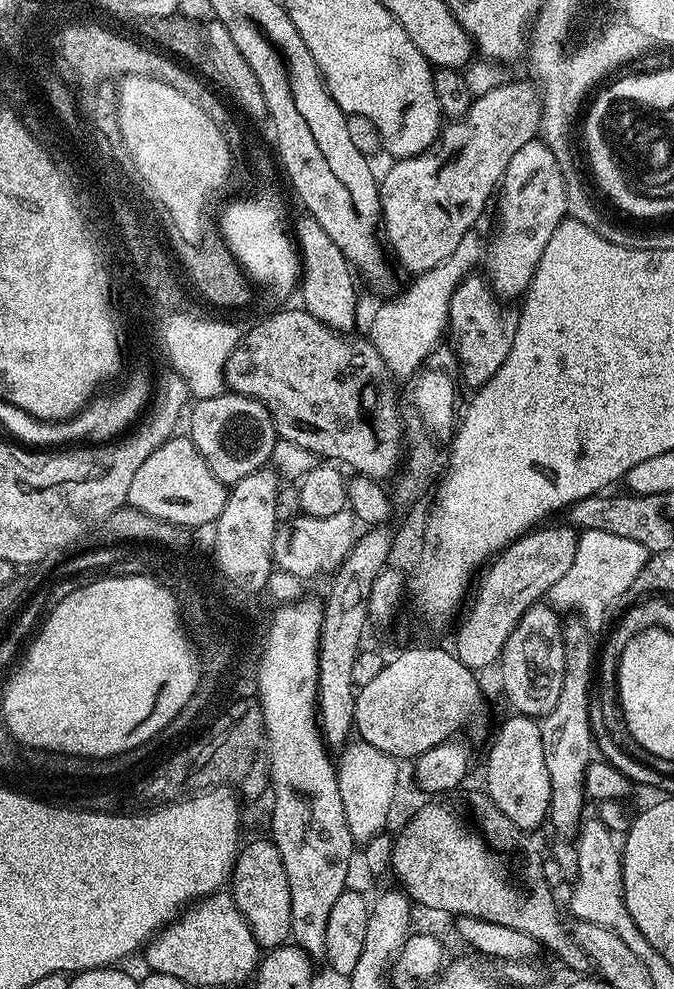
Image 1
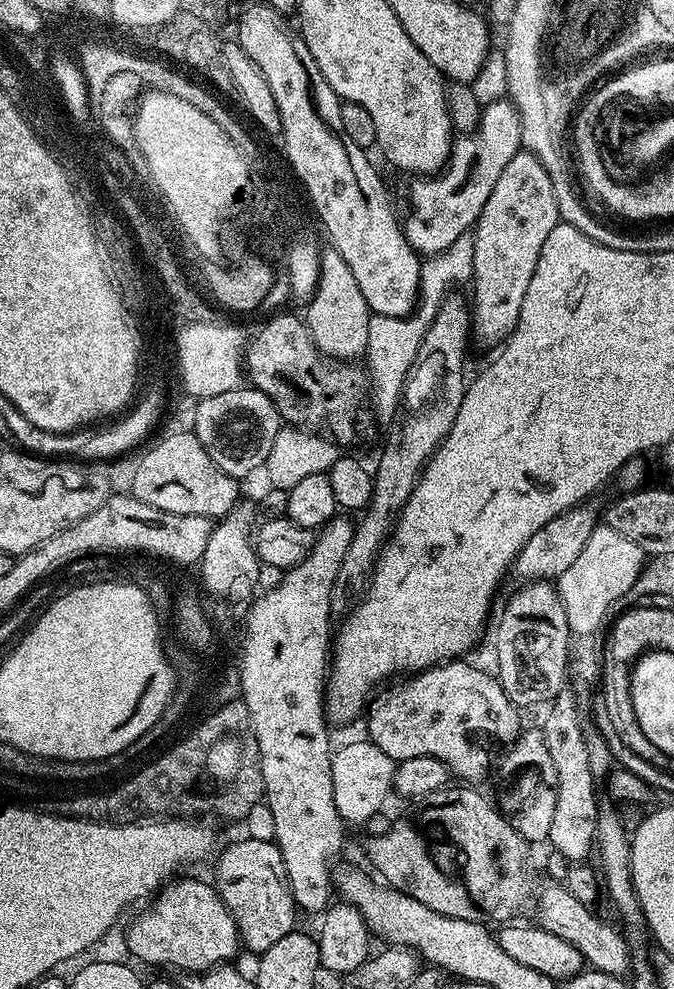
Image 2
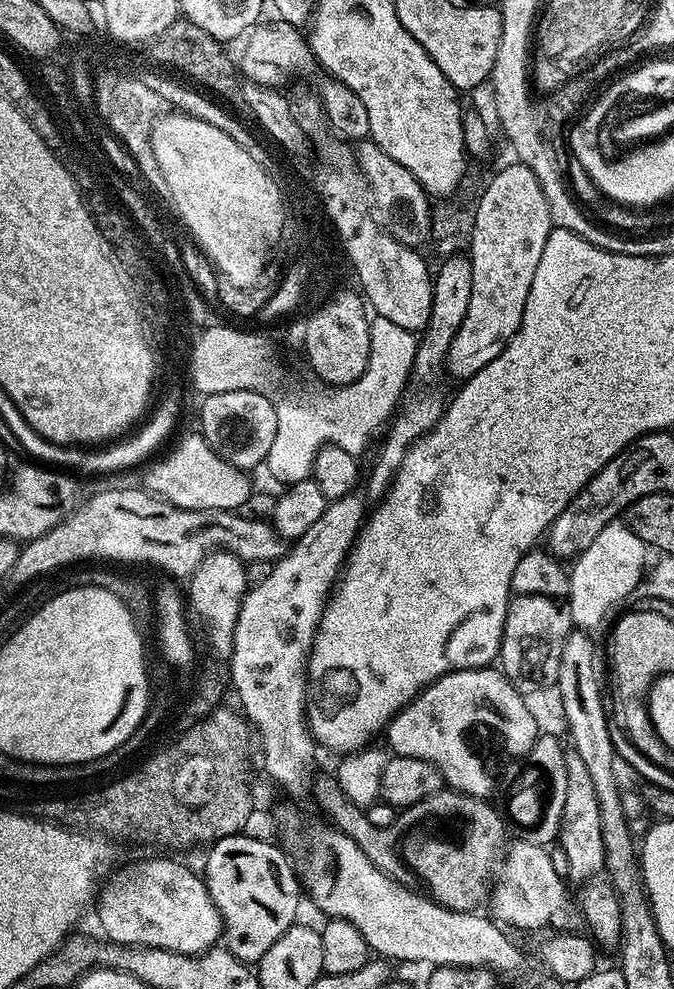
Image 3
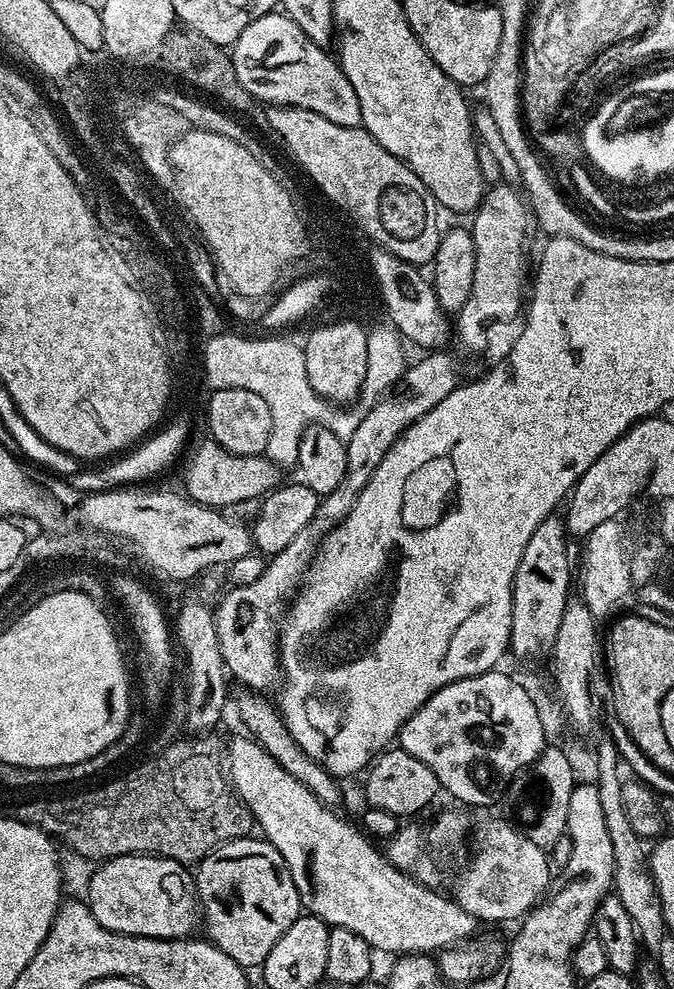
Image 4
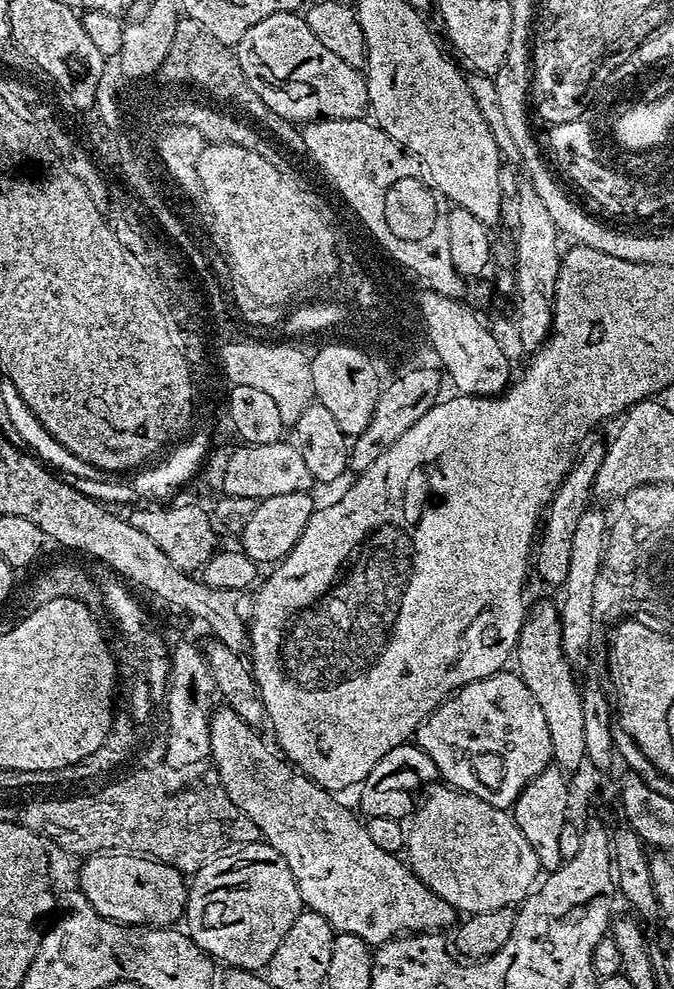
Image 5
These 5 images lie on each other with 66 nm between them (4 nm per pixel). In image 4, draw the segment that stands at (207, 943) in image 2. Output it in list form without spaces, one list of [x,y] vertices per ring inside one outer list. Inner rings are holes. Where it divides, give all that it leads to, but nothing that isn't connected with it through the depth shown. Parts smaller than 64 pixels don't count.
[[[114,856],[99,865],[100,868],[88,880],[86,903],[92,909],[94,918],[106,930],[114,930],[131,936],[178,940],[189,935],[192,923],[198,920],[198,901],[194,891],[194,880],[183,864],[161,856]]]

